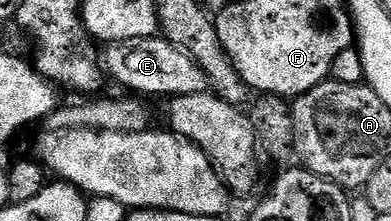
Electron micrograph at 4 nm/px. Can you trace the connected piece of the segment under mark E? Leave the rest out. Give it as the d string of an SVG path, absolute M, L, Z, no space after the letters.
M149 36L125 40L119 44L109 45L104 52L104 68L118 84L131 88L139 97L142 96L187 96L207 91L208 81L204 70L186 52L181 52L175 44L164 38Z

